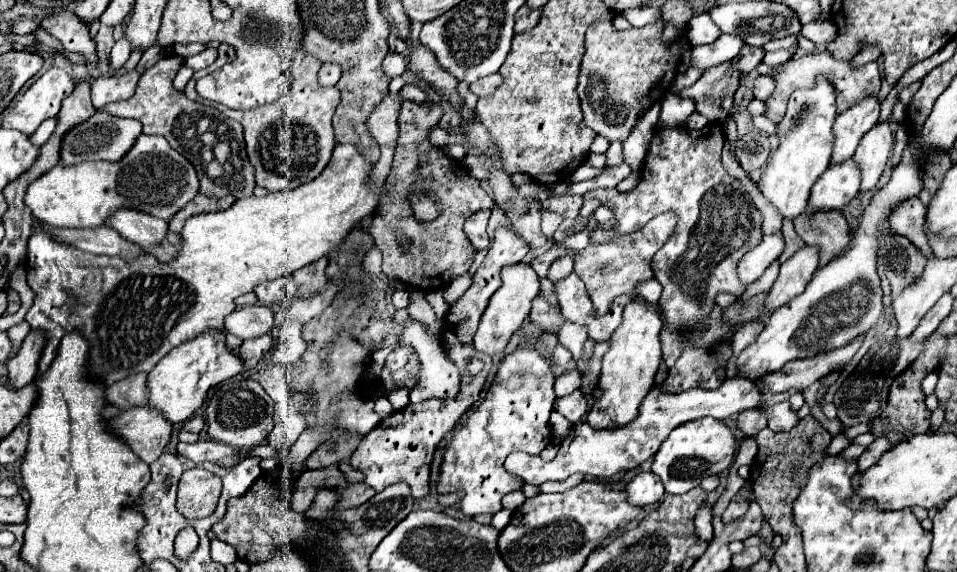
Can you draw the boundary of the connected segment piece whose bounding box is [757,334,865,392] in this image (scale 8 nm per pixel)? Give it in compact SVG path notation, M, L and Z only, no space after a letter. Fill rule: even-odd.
M865 334L857 336L855 340L851 340L849 344L841 346L841 348L821 352L813 358L791 360L785 364L785 368L757 380L757 384L767 388L769 392L787 392L791 388L803 390L803 388L811 386L813 382L817 382L819 378L827 376L829 372L845 368L851 362L851 358L855 356L855 352L859 350L863 338L865 338Z

